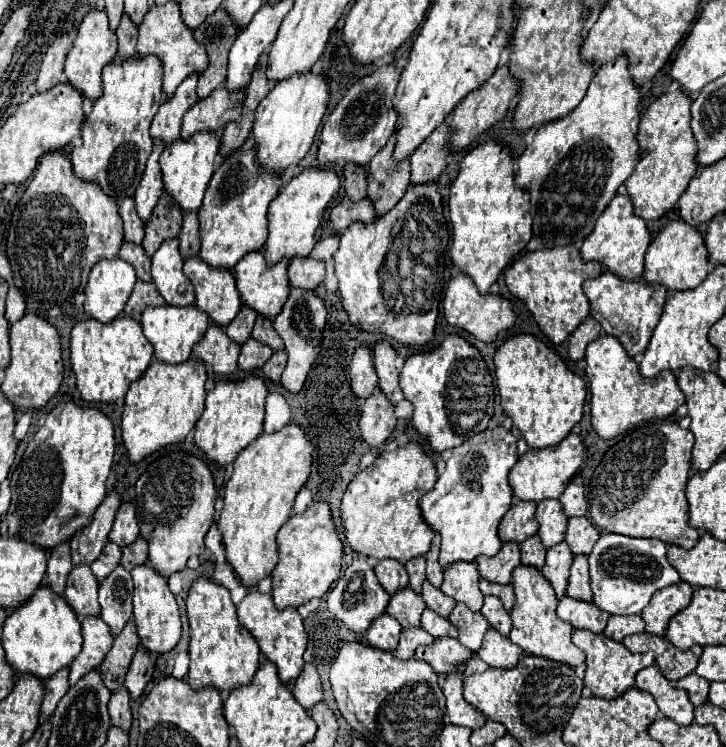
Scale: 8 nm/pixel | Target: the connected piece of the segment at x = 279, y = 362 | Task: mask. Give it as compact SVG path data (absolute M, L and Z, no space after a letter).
M283 348L283 350L273 352L273 356L267 360L267 364L265 364L261 370L263 370L263 374L265 374L267 378L271 378L273 382L279 382L279 380L281 380L281 372L283 372L283 368L285 368L285 362L287 362L287 352L285 352L285 348Z

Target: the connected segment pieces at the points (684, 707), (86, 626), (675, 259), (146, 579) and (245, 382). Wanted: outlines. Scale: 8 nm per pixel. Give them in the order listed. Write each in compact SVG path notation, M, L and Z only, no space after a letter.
M649 666L637 672L635 686L649 692L655 698L659 710L673 722L681 726L689 726L693 722L693 704L687 692L671 686L671 682L659 672L657 666Z
M87 616L81 622L81 626L83 626L83 630L81 630L83 650L71 662L69 684L75 684L91 668L97 668L113 644L113 634L111 634L109 626L101 620L101 616Z
M677 218L669 222L651 242L645 254L645 272L643 278L653 284L663 284L671 290L687 290L699 286L709 272L709 254L705 246L703 232L697 226L689 226L685 220Z
M149 564L135 566L131 570L131 576L135 582L133 622L137 624L141 644L149 652L159 652L159 654L169 652L171 648L175 648L175 644L181 638L181 620L179 620L179 608L177 608L175 596L167 586L167 578L163 578L159 572L155 572L155 568L151 568Z
M247 376L237 382L219 380L215 384L215 388L207 394L205 412L195 424L195 444L209 460L215 460L219 466L231 464L235 456L263 432L265 396L267 388L259 376Z

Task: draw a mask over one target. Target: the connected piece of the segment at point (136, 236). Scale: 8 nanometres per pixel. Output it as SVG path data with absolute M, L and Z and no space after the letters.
M123 198L119 202L119 212L123 218L123 228L125 228L125 240L141 244L143 240L143 220L139 218L135 210L135 198Z

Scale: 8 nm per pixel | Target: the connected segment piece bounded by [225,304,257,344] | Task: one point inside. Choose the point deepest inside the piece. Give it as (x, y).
(239, 330)

